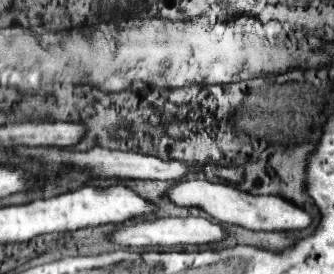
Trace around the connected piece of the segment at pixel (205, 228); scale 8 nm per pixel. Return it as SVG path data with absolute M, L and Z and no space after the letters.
M163 216L163 218L153 218L153 220L143 220L135 224L127 224L117 228L115 232L109 234L109 240L119 244L119 246L133 246L133 248L173 248L173 246L189 246L189 244L211 244L219 242L225 238L225 232L221 230L219 224L213 224L201 216L187 216L187 218L173 218L173 216Z

